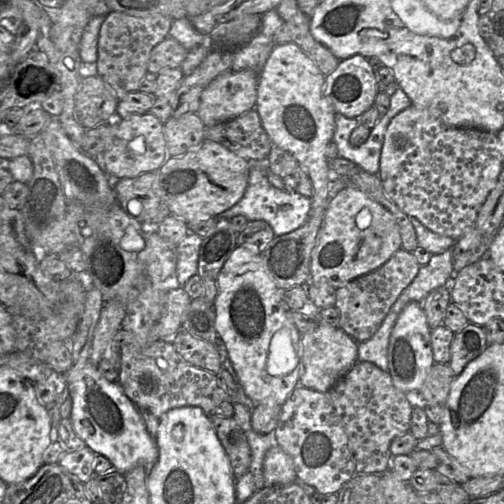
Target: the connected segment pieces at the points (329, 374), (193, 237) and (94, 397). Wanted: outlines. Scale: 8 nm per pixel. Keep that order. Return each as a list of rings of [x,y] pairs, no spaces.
[[[320,319],[312,331],[301,334],[301,368],[299,385],[317,392],[328,393],[358,361],[358,343],[338,326]]]
[[[189,232],[176,246],[178,288],[183,287],[192,276],[198,273],[198,260],[202,240],[203,238],[199,235]]]
[[[91,362],[75,363],[65,378],[72,400],[69,418],[86,447],[96,455],[106,457],[121,473],[137,466],[149,470],[158,459],[156,441],[148,433],[141,411],[125,395],[120,384],[108,381]]]

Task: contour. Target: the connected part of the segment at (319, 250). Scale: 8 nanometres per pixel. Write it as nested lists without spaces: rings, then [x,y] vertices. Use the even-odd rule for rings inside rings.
[[[345,187],[328,202],[318,242],[312,254],[310,283],[329,283],[338,289],[381,267],[401,247],[399,225],[391,212],[359,189]]]

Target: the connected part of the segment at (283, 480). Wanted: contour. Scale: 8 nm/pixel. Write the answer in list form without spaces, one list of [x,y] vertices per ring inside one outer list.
[[[278,445],[265,454],[263,475],[266,486],[288,485],[297,480],[293,459]]]

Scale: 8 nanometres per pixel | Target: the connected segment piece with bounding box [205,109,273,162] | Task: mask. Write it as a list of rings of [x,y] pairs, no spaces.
[[[256,109],[214,126],[205,126],[205,139],[218,142],[247,161],[265,161],[273,143]]]

